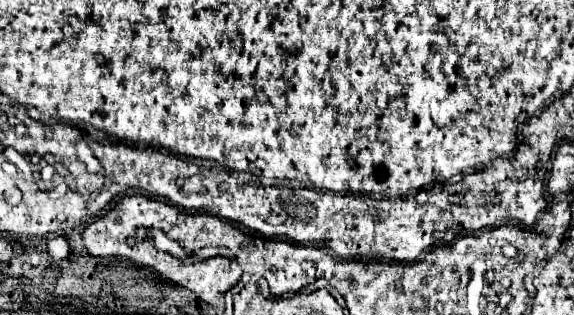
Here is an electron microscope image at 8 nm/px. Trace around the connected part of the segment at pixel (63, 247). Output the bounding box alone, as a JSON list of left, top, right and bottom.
[48,236,70,262]

